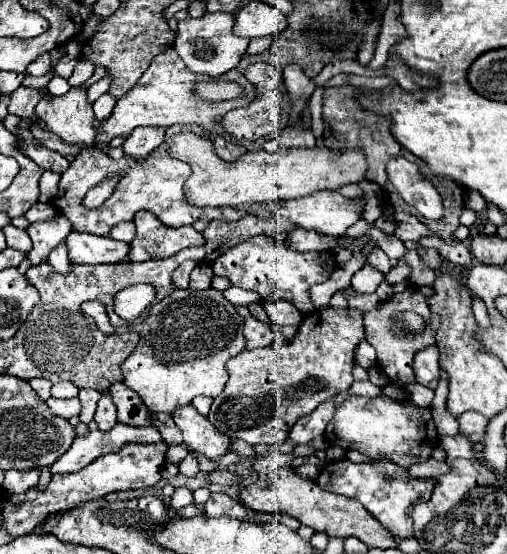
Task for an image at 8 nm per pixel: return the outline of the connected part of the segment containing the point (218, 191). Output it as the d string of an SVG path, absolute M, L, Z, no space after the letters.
M191 131L177 133L173 137L169 145L169 155L187 163L193 169L193 175L185 183L185 195L193 205L199 205L199 207L221 207L221 205L237 207L243 203L271 203L279 199L299 199L299 197L307 197L317 191L333 191L349 183L359 183L365 179L365 173L367 173L367 159L361 149L339 151L339 149L329 149L329 147L311 147L311 149L279 147L279 151L275 153L267 153L265 149L259 149L259 151L247 151L233 163L225 163L215 153L211 139L199 137L197 133L191 133Z

